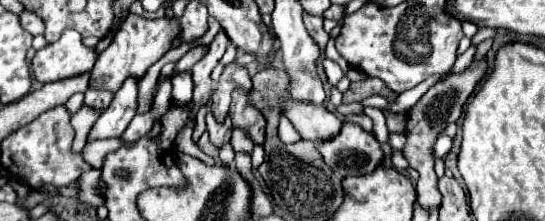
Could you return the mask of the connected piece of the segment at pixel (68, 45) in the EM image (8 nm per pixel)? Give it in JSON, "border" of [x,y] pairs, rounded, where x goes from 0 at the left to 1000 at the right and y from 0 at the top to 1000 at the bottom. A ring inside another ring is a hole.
{"border":[[[125,131],[106,186],[88,195],[81,222],[66,231],[59,267],[59,330],[70,376],[84,385],[161,330],[176,285],[176,258],[180,249],[172,222],[150,204],[143,140]]]}

